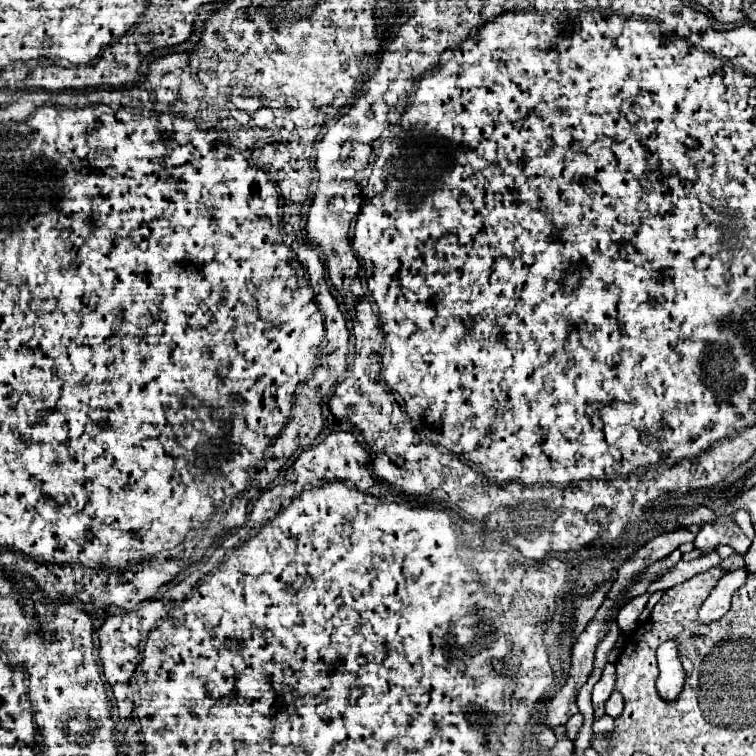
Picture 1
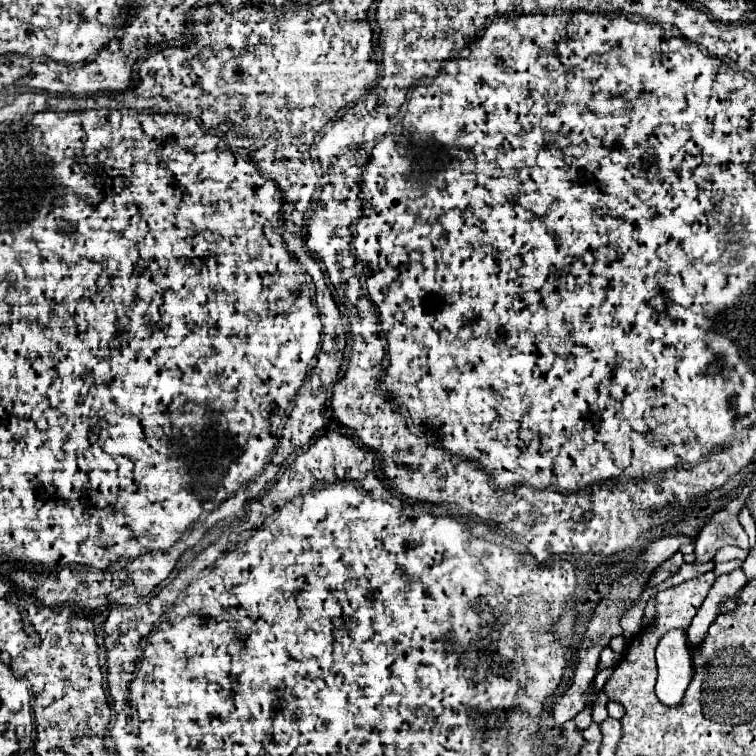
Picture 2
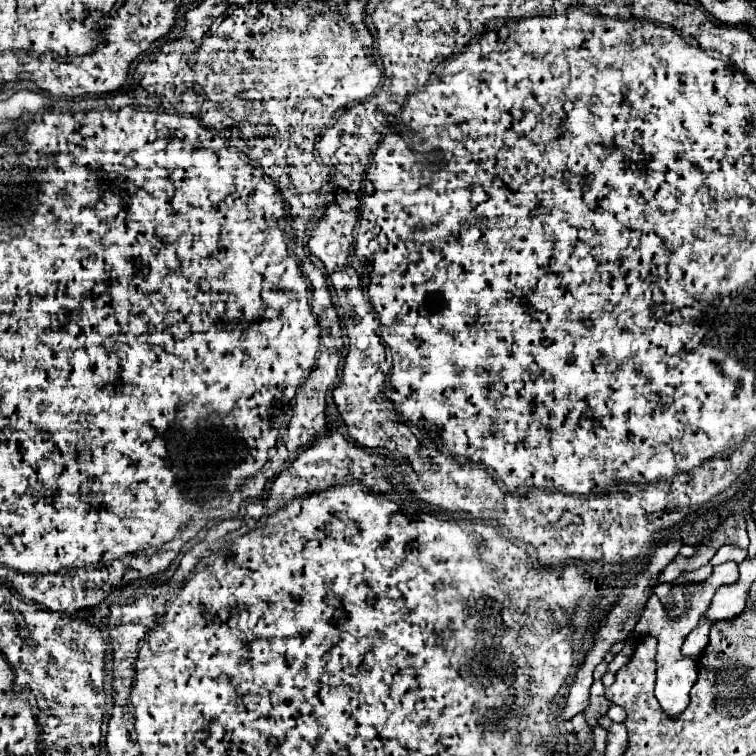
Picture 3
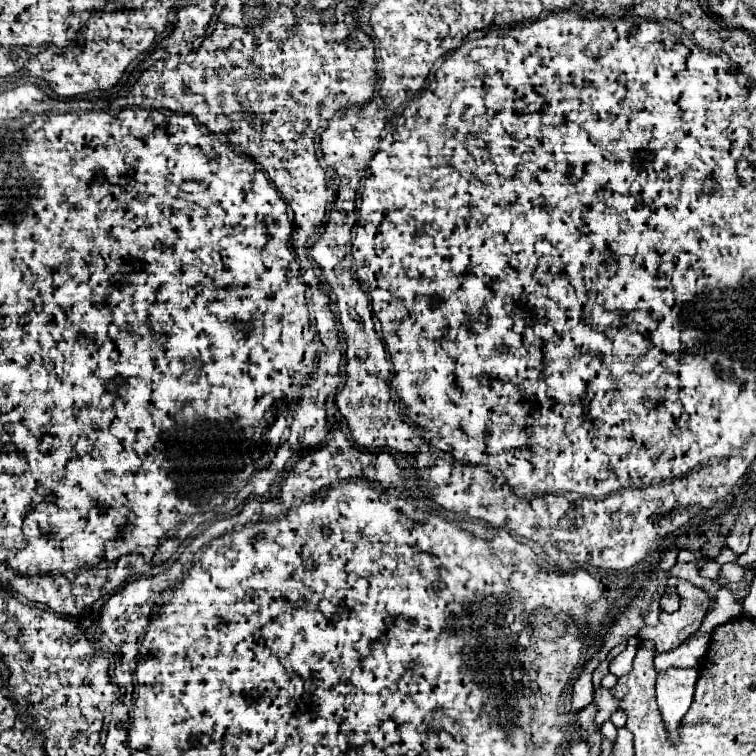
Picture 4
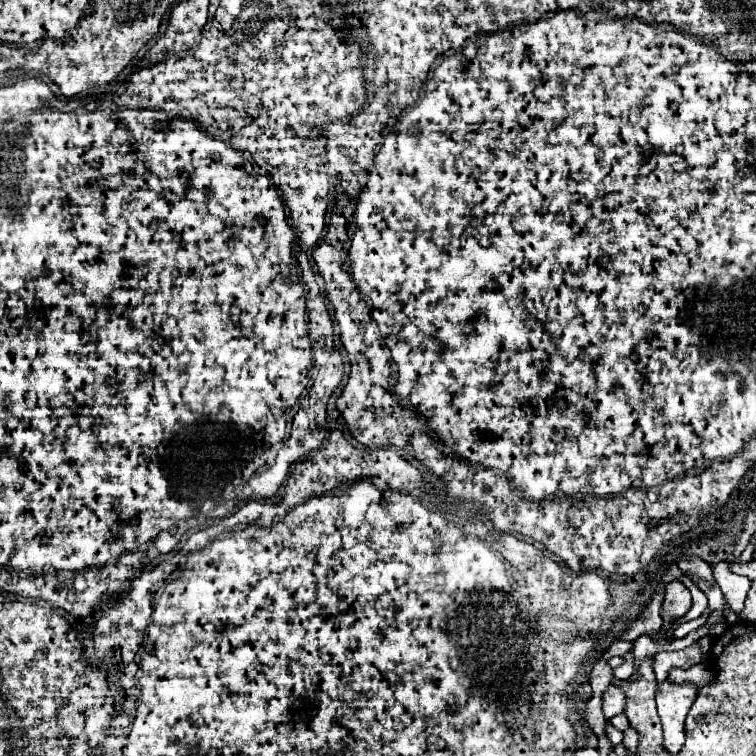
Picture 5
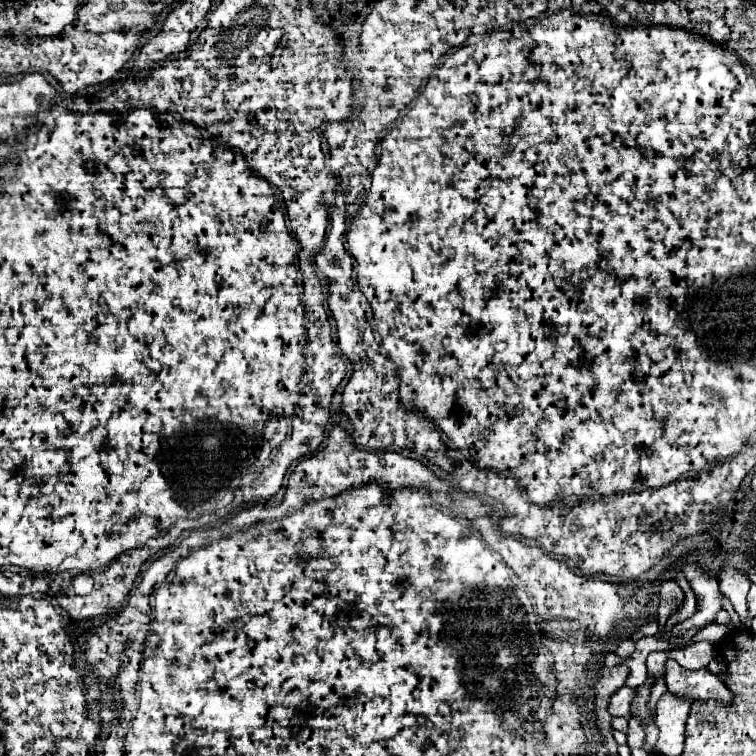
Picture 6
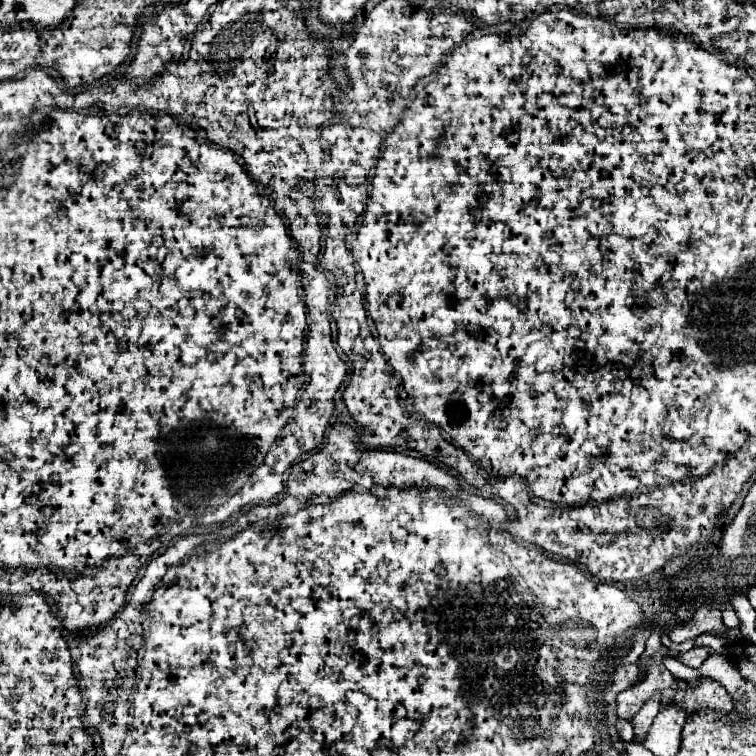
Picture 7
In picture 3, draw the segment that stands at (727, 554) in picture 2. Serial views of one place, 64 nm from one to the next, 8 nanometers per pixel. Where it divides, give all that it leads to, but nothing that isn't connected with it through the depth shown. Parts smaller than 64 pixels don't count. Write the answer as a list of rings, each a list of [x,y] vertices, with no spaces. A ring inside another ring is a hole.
[[[724,545],[717,550],[709,563],[712,564],[712,566],[717,566],[728,561],[738,562],[738,564],[740,564],[746,556],[748,556],[746,550],[736,548],[736,546],[732,545]]]

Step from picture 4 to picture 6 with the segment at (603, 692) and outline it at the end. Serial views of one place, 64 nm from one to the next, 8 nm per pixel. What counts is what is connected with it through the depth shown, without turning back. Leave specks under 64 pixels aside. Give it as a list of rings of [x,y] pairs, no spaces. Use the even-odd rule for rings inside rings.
[[[620,688],[616,690],[608,700],[608,712],[612,716],[626,716],[626,710],[630,710],[630,702],[634,696],[634,688]]]

